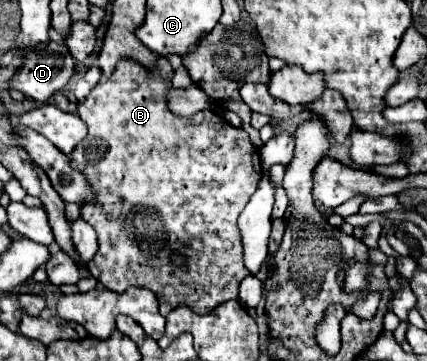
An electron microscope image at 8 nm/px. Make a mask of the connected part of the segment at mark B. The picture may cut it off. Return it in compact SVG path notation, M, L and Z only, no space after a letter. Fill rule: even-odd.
M122 59L116 65L116 71L106 81L100 81L90 91L90 95L82 103L76 105L78 117L88 125L88 135L76 145L76 149L70 155L70 161L72 161L72 167L76 167L84 173L84 177L88 179L88 183L92 183L92 189L98 195L98 201L94 205L84 205L84 209L82 209L82 219L96 229L98 245L100 245L98 255L92 261L88 261L86 267L88 267L90 275L94 279L98 279L110 291L124 293L128 287L150 289L154 295L158 295L160 313L164 317L180 305L188 305L198 315L208 315L218 303L238 299L238 285L248 275L248 269L244 267L244 255L242 255L242 235L238 229L238 215L242 213L250 195L256 191L258 181L262 179L262 165L258 161L258 149L250 143L248 133L232 127L222 115L216 115L214 111L208 111L208 109L200 111L192 117L174 115L168 109L168 89L170 89L170 85L166 81L158 81L154 77L148 77L148 69L142 67L138 61ZM172 251L184 251L184 255L190 257L188 267L184 267L184 271L176 271L176 267L172 267L172 265L168 267L168 253L172 253Z

